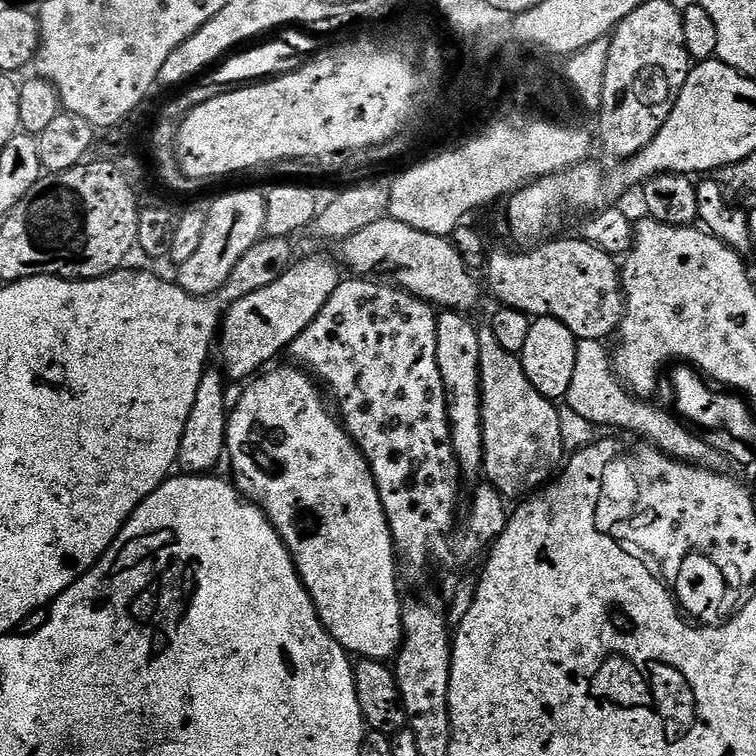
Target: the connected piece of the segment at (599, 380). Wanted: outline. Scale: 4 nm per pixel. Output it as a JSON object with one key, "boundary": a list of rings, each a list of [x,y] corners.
{"boundary":[[[582,340],[578,343],[578,362],[574,362],[574,378],[570,378],[570,390],[566,397],[566,405],[578,419],[588,424],[601,424],[604,428],[621,428],[624,432],[633,432],[640,436],[636,438],[643,443],[651,444],[659,452],[664,452],[670,459],[679,460],[682,464],[696,464],[721,474],[731,473],[734,463],[726,453],[708,444],[705,437],[691,427],[683,428],[675,415],[672,417],[658,405],[652,404],[656,402],[632,395],[620,383],[612,367],[609,349],[604,347],[599,340]]]}

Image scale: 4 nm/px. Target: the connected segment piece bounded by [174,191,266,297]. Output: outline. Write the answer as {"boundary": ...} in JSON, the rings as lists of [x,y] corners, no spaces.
{"boundary":[[[228,192],[220,196],[212,205],[207,205],[208,217],[202,230],[202,242],[198,250],[178,266],[180,272],[174,276],[175,283],[180,285],[186,294],[209,296],[220,289],[234,274],[234,266],[242,262],[242,254],[250,250],[265,235],[266,196],[261,192]]]}

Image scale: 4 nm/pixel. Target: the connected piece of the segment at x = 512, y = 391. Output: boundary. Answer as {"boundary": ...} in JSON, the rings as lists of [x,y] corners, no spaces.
{"boundary":[[[491,326],[481,327],[478,331],[478,350],[480,351],[480,390],[482,392],[482,434],[484,435],[483,475],[487,483],[500,491],[505,498],[524,498],[535,493],[541,486],[549,483],[565,463],[564,424],[560,412],[553,401],[547,400],[526,378],[519,355],[502,350],[494,339]]]}

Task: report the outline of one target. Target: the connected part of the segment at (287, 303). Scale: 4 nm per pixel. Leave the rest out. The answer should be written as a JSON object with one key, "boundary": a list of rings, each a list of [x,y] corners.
{"boundary":[[[308,256],[297,264],[295,261],[274,282],[270,282],[270,286],[262,286],[262,290],[254,290],[254,294],[246,294],[246,298],[238,298],[238,302],[229,306],[218,332],[218,364],[229,381],[247,381],[255,377],[261,369],[273,363],[271,360],[283,348],[284,351],[291,349],[294,338],[318,318],[322,306],[326,306],[330,294],[334,294],[342,279],[341,269],[333,260]]]}

